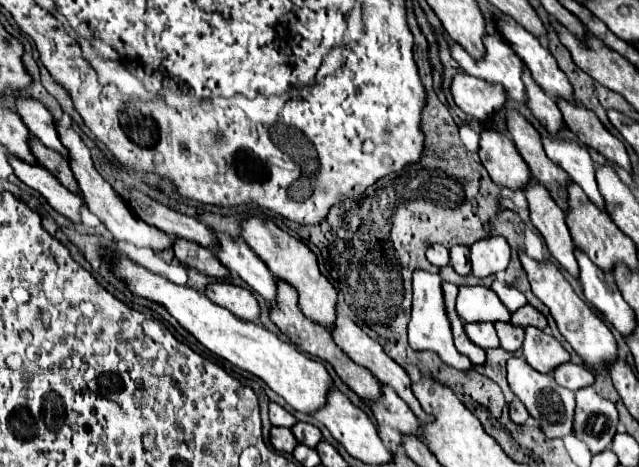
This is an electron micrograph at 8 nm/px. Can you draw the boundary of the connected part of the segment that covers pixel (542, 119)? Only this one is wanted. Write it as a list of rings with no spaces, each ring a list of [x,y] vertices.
[[[524,68],[524,86],[526,86],[528,108],[530,108],[532,116],[554,136],[562,126],[562,114],[556,106],[556,100],[548,98],[544,94],[544,90],[532,80],[532,76],[526,68]]]

